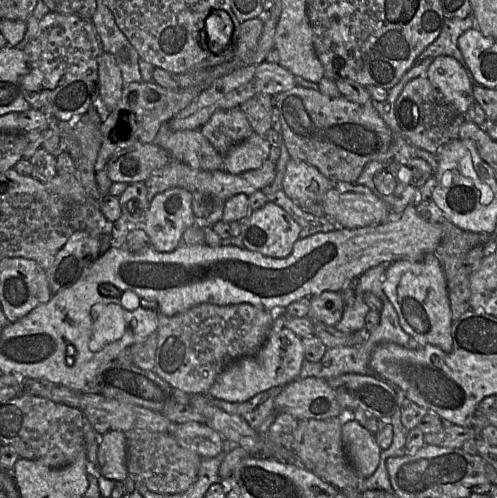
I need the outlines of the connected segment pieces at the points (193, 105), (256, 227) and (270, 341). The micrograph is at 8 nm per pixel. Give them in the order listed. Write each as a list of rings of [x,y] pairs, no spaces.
[[[266,61],[240,67],[205,87],[185,109],[169,121],[168,125],[173,131],[200,129],[217,111],[240,107],[257,94],[268,94],[273,99],[279,93],[292,89],[297,86],[295,78],[296,76],[283,66]]]
[[[267,202],[262,208],[250,212],[241,223],[238,235],[245,249],[270,258],[288,257],[296,241],[300,239],[300,225],[280,206]]]
[[[277,310],[268,338],[254,356],[241,357],[230,364],[219,375],[208,394],[228,402],[245,402],[273,387],[284,387],[299,378],[305,360],[302,338],[285,324],[285,310]]]

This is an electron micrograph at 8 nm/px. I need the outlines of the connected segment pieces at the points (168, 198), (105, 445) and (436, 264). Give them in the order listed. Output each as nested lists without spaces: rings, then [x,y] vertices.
[[[170,188],[150,201],[140,226],[158,252],[172,252],[181,244],[184,232],[196,225],[192,212],[192,195],[184,188]]]
[[[109,430],[100,436],[98,469],[105,478],[118,482],[124,481],[129,476],[126,433]]]
[[[435,253],[427,254],[420,261],[397,260],[389,263],[382,283],[382,289],[397,312],[402,329],[415,338],[420,346],[431,344],[444,352],[451,352],[453,348],[451,335],[453,319],[445,274]]]

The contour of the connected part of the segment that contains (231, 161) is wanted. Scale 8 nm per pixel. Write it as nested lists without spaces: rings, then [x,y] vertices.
[[[253,132],[224,155],[223,170],[230,174],[240,174],[258,169],[269,158],[270,148],[270,143],[263,136]]]

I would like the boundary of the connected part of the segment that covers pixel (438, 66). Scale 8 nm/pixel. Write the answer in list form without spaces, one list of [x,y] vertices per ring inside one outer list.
[[[437,56],[429,65],[426,76],[460,112],[465,113],[475,103],[471,73],[467,66],[464,67],[455,58]]]

